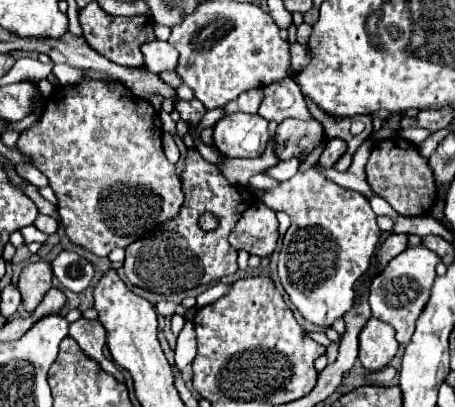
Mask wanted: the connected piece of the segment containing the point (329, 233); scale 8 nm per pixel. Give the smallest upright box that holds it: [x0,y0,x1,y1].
[266,169,380,326]

